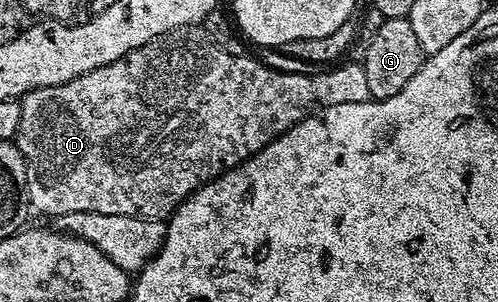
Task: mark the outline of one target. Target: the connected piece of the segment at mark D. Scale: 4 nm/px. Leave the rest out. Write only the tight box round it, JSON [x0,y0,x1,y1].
[16,27,315,221]

